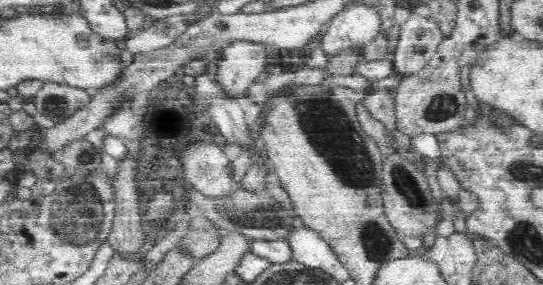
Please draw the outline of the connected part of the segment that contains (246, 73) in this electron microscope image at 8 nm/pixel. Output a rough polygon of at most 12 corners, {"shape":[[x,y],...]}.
{"shape":[[262,43],[224,47],[213,79],[229,99],[264,76]]}

